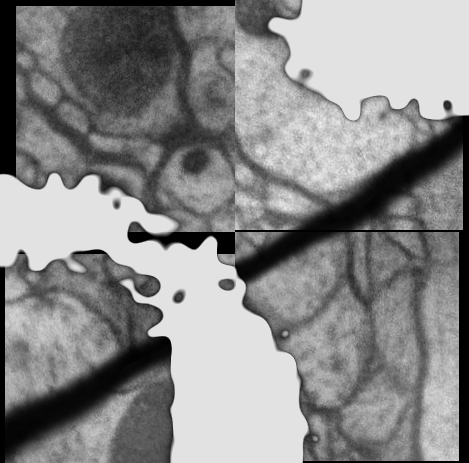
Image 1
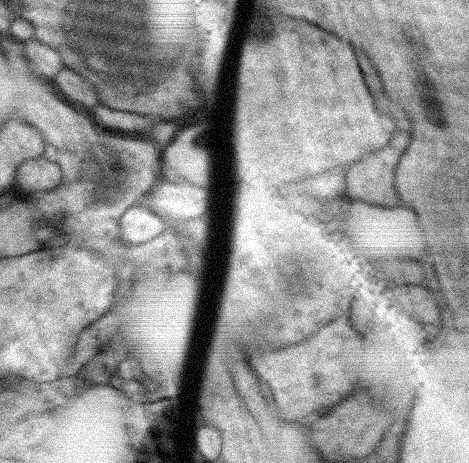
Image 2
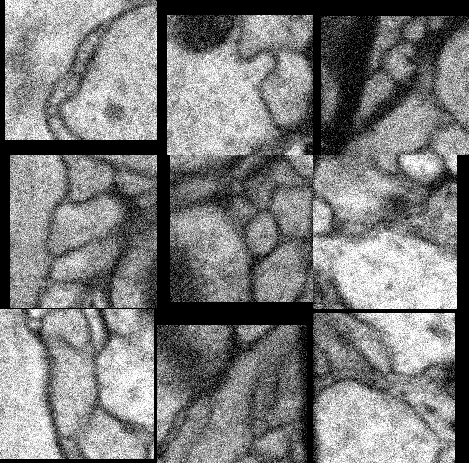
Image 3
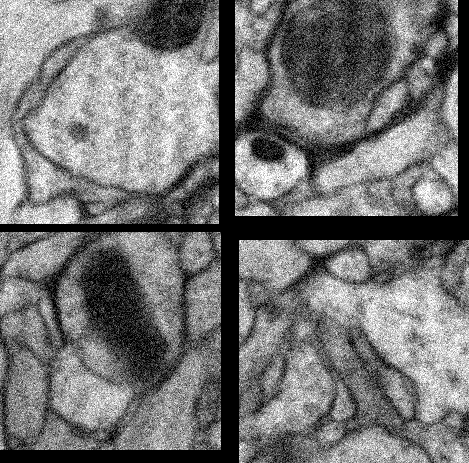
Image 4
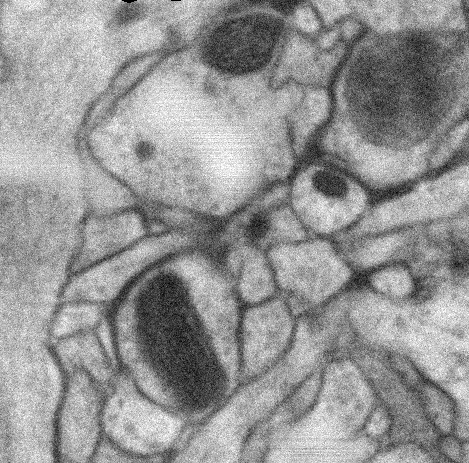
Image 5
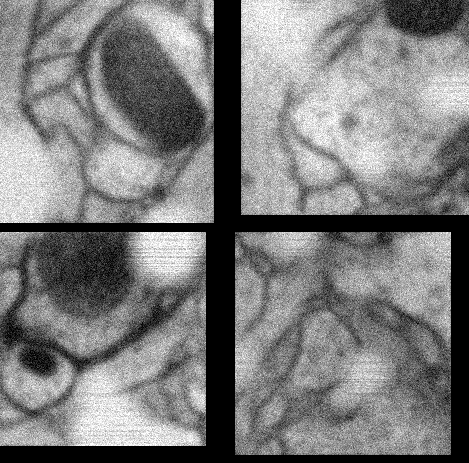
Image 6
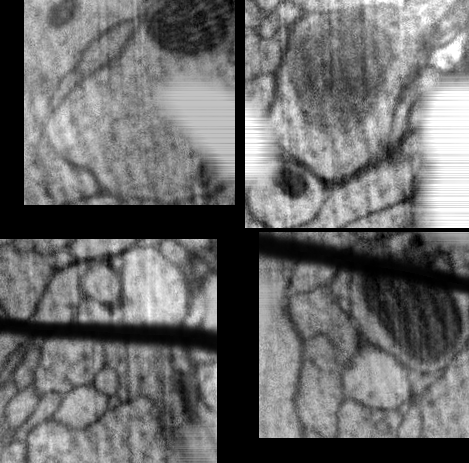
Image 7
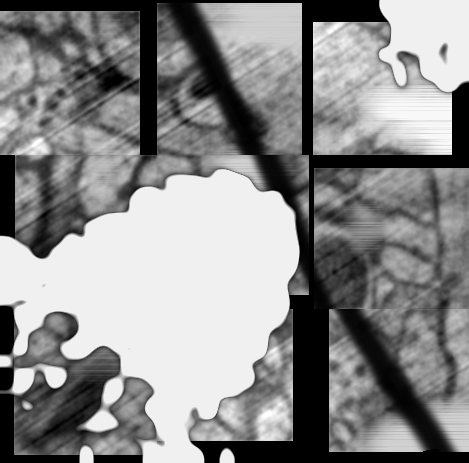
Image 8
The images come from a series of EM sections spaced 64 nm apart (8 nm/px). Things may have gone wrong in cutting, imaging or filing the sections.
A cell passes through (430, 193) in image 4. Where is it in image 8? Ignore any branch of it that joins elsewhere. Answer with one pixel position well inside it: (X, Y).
(27, 154)

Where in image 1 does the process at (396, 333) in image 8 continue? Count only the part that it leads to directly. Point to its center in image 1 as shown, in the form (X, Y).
(382, 259)

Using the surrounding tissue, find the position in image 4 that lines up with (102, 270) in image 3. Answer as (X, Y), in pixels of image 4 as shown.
(51, 267)

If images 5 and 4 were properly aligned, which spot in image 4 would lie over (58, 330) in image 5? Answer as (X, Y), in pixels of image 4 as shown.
(0, 310)

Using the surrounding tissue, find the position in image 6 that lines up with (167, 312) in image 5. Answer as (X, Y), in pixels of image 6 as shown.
(134, 55)

